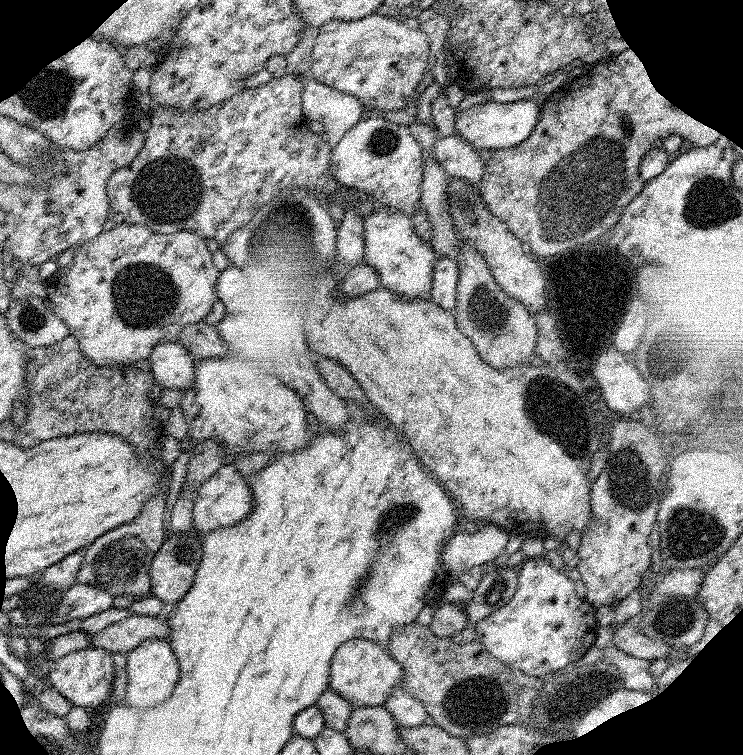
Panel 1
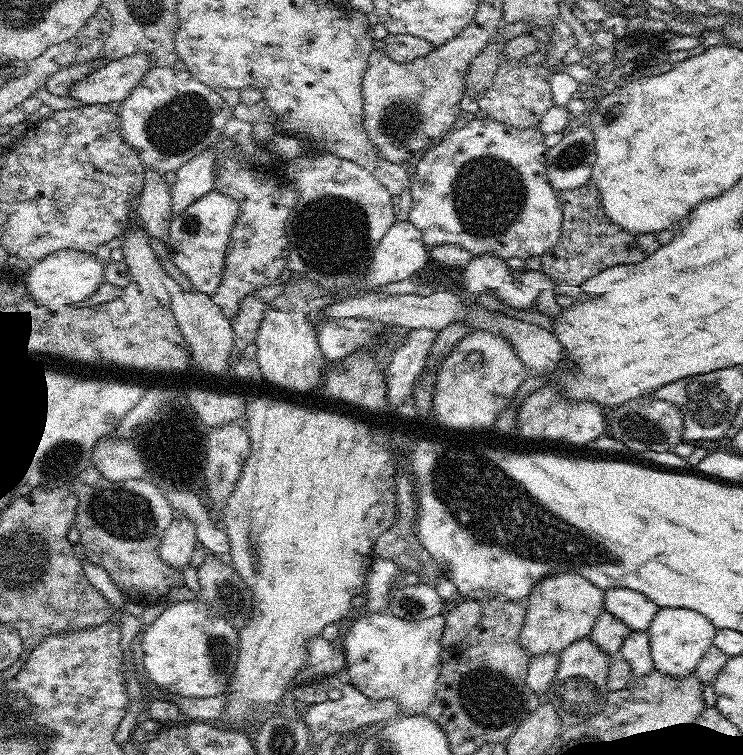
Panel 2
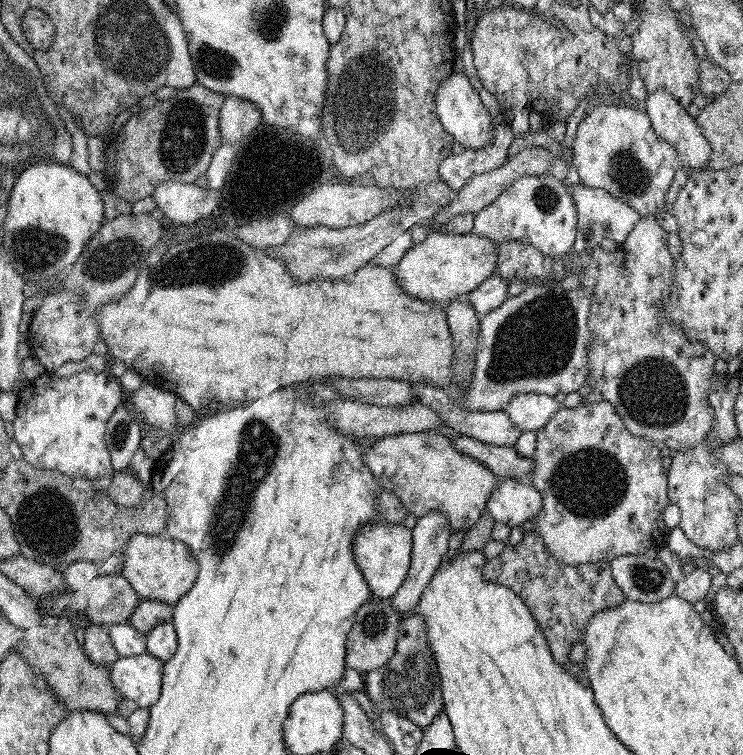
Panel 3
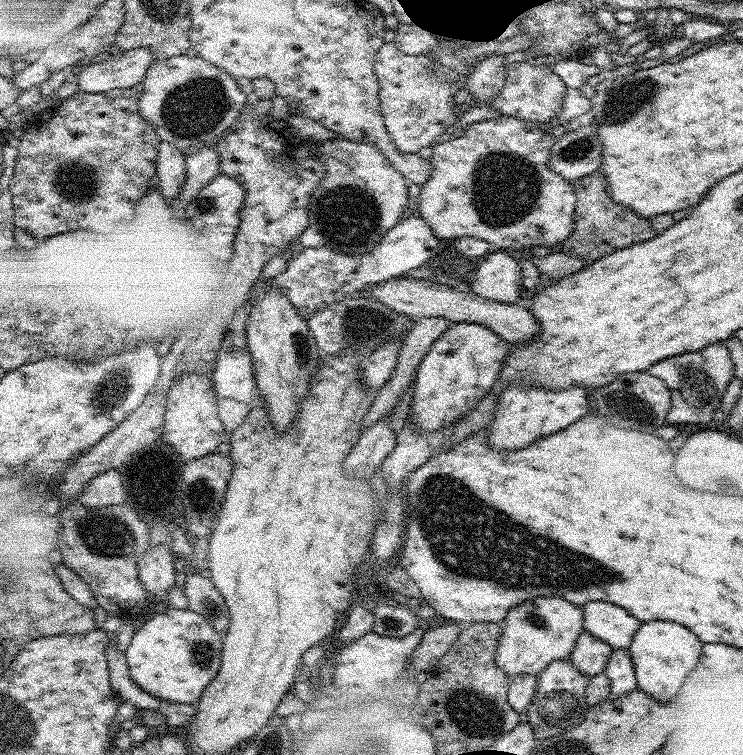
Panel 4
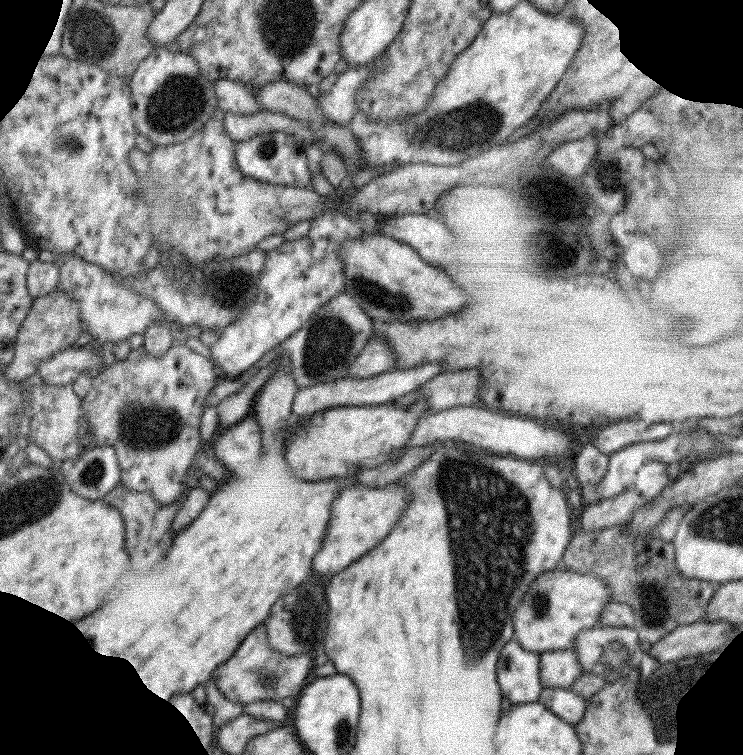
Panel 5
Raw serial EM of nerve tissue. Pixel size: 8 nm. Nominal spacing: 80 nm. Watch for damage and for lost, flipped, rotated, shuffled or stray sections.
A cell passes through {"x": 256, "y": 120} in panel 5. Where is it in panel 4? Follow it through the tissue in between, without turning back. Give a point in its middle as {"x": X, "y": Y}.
{"x": 202, "y": 167}

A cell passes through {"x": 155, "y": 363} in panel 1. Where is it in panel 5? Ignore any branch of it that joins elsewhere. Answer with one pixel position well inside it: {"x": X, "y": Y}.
{"x": 239, "y": 450}

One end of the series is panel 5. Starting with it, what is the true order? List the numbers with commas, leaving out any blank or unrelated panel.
5, 4, 2, 3, 1

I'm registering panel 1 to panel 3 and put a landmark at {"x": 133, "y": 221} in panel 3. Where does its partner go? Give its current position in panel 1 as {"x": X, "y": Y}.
{"x": 647, "y": 440}

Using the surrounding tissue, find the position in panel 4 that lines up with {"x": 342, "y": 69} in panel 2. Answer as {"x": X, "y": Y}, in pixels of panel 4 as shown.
{"x": 358, "y": 59}

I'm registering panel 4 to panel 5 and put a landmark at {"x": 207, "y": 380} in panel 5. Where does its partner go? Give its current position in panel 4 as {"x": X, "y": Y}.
{"x": 441, "y": 230}

